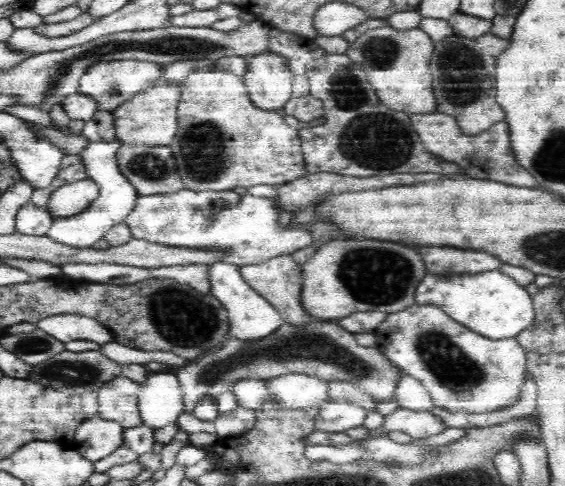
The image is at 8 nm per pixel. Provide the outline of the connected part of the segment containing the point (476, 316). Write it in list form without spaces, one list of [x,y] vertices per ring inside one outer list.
[[[500,268],[488,269],[480,274],[450,276],[438,280],[432,278],[435,277],[428,276],[428,280],[420,284],[416,290],[415,302],[430,301],[440,305],[454,320],[479,332],[482,336],[493,339],[516,337],[534,322],[533,294]]]

